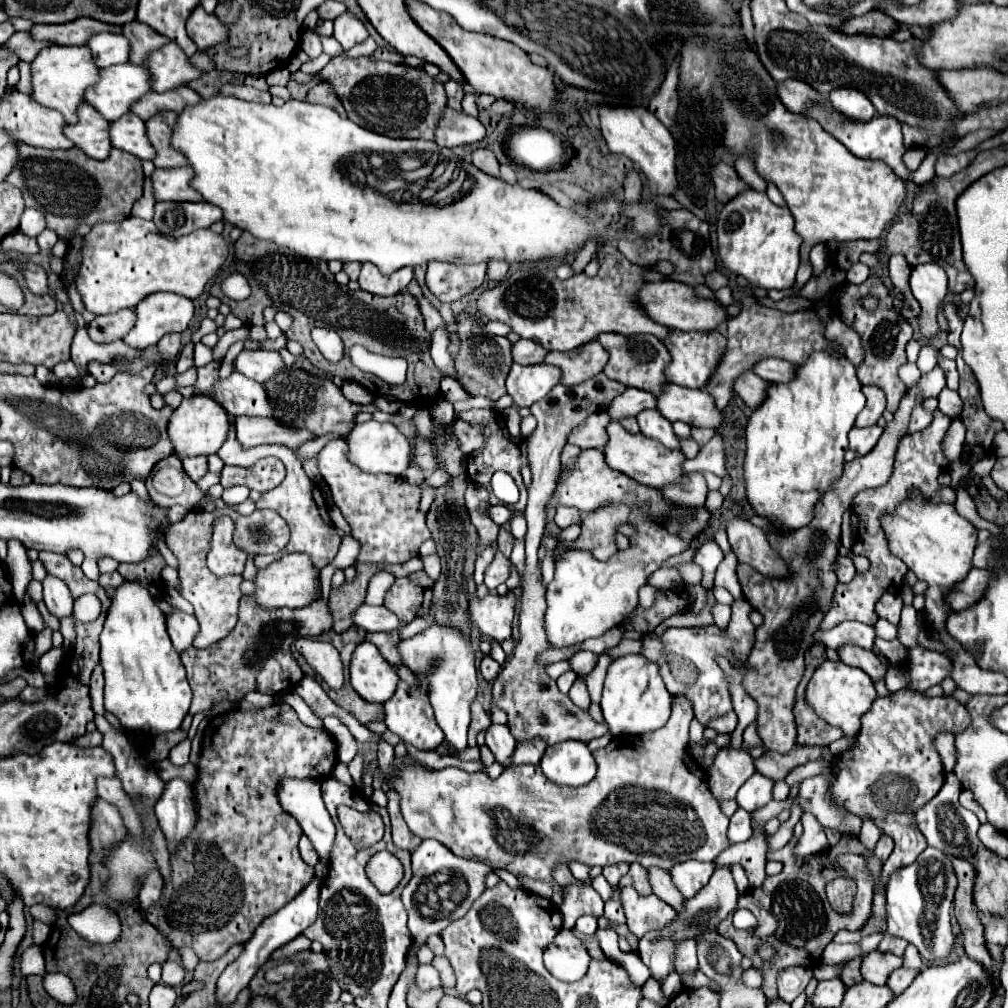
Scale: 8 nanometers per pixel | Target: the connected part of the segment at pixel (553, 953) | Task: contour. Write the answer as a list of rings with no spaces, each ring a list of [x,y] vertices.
[[[561,930],[545,950],[545,968],[563,982],[575,982],[587,974],[591,956],[585,944],[571,934]]]

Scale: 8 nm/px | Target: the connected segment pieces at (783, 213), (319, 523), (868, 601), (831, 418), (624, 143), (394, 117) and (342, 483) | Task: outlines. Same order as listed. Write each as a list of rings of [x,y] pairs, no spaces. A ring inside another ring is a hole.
[[[749,188],[745,194],[729,200],[719,214],[717,236],[721,262],[733,274],[745,276],[753,286],[767,290],[787,290],[795,284],[801,236],[793,230],[793,216],[789,208],[775,206],[765,192]]]
[[[275,444],[263,446],[263,456],[277,456],[285,464],[287,476],[275,490],[269,490],[261,496],[261,500],[256,503],[257,508],[275,510],[289,524],[291,540],[285,546],[285,552],[307,552],[313,558],[313,564],[317,568],[327,566],[335,558],[337,548],[341,544],[341,538],[337,536],[335,526],[331,524],[329,510],[327,510],[327,504],[321,496],[321,490],[307,478],[301,462],[297,460],[297,456],[293,454],[291,448],[275,446]]]
[[[935,410],[933,422],[925,430],[909,434],[899,442],[897,456],[895,456],[895,470],[893,470],[889,482],[877,490],[863,490],[853,498],[851,510],[857,514],[859,522],[857,542],[853,544],[851,554],[869,558],[871,566],[867,572],[857,572],[849,584],[837,584],[837,590],[833,594],[833,606],[829,606],[829,614],[825,614],[825,618],[821,620],[821,630],[829,630],[829,628],[841,624],[843,620],[857,620],[857,622],[873,626],[879,620],[879,616],[875,612],[875,602],[885,592],[901,592],[903,578],[909,568],[897,556],[891,554],[887,534],[881,526],[881,518],[883,518],[883,514],[893,514],[895,508],[903,500],[907,500],[913,490],[919,490],[925,498],[931,498],[937,494],[937,490],[939,490],[937,476],[945,470],[949,470],[949,460],[943,454],[943,438],[947,434],[949,424],[951,424],[951,418],[945,416],[943,412]]]
[[[813,352],[791,382],[773,384],[767,400],[753,412],[745,428],[745,496],[757,516],[781,522],[789,530],[813,520],[813,506],[841,476],[847,434],[863,406],[865,396],[853,364],[827,352]]]
[[[599,108],[601,118],[601,132],[611,153],[625,154],[631,158],[637,168],[647,178],[649,190],[653,196],[673,196],[679,182],[677,182],[677,152],[675,140],[671,132],[645,108]]]
[[[371,56],[359,58],[331,58],[329,64],[319,70],[323,82],[333,86],[349,120],[361,128],[385,134],[389,138],[423,138],[435,140],[435,128],[447,104],[443,84],[435,82],[425,70],[409,68],[405,64],[391,64],[371,60]]]
[[[343,438],[327,442],[319,452],[319,470],[329,484],[333,502],[351,526],[353,538],[361,544],[357,562],[369,564],[403,564],[419,554],[419,546],[431,538],[425,524],[425,512],[419,510],[419,486],[411,486],[401,476],[367,474],[351,466],[347,442]]]

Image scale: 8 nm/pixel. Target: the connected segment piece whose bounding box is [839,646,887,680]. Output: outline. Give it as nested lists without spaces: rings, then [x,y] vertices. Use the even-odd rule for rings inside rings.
[[[843,646],[839,650],[839,656],[841,656],[841,662],[855,666],[855,668],[861,668],[873,680],[885,678],[885,674],[887,674],[887,666],[875,656],[873,650],[865,650],[859,646]]]

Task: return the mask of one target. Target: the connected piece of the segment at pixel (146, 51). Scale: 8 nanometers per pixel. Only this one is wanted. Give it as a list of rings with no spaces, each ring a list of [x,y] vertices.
[[[133,20],[123,26],[123,36],[129,38],[131,42],[131,62],[133,64],[143,64],[153,50],[159,50],[169,42],[169,38],[157,34],[153,28],[147,24]]]

